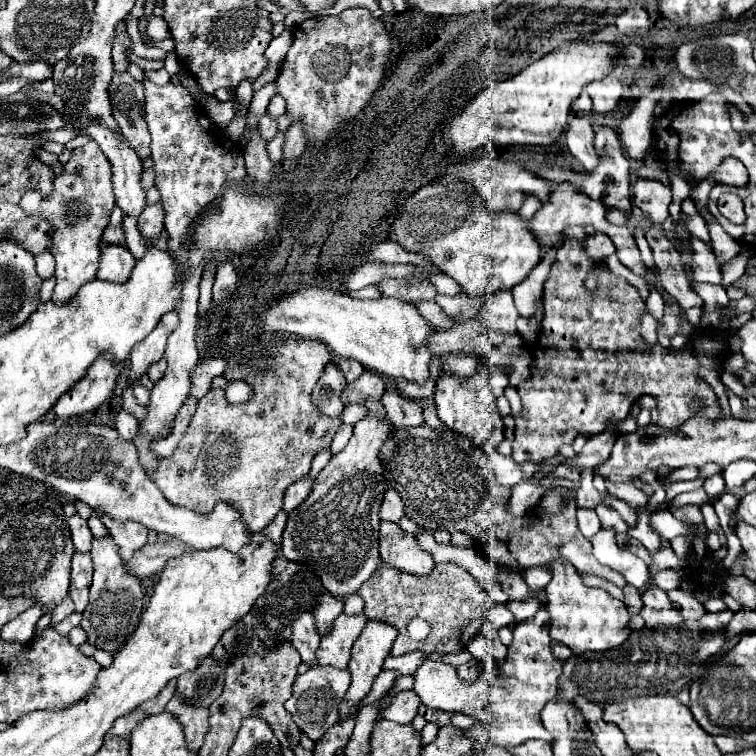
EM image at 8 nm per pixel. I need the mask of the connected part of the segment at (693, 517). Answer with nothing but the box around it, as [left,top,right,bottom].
[671,505,704,526]

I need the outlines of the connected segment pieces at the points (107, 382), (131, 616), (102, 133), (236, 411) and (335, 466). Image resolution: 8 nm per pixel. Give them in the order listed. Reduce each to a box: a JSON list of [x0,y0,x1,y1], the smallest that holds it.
[[45,356,123,422],[81,538,143,654],[73,116,149,258],[151,336,341,532],[281,414,393,614]]

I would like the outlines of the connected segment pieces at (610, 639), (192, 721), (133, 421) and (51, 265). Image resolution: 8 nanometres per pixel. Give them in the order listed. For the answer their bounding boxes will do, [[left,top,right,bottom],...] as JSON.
[[545,562,631,654],[167,694,209,750],[115,408,137,440],[35,252,55,280]]

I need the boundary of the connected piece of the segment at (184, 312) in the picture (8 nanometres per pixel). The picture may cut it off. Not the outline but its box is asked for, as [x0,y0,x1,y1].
[139,268,203,442]

